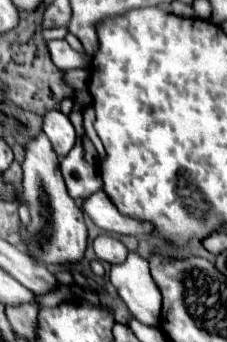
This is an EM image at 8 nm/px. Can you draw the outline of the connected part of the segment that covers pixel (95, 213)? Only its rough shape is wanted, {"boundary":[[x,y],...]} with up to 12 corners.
{"boundary":[[98,190],[82,202],[82,212],[106,230],[124,236],[150,232],[148,224],[118,214]]}

